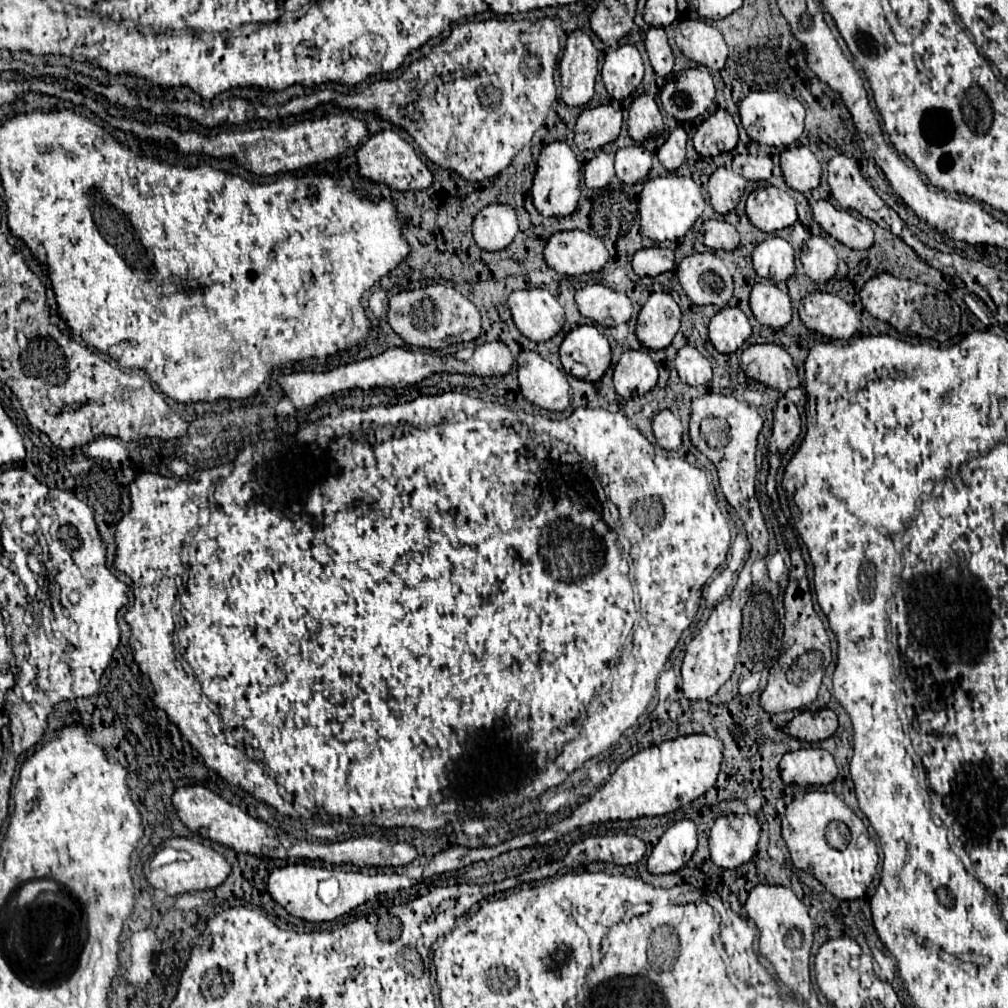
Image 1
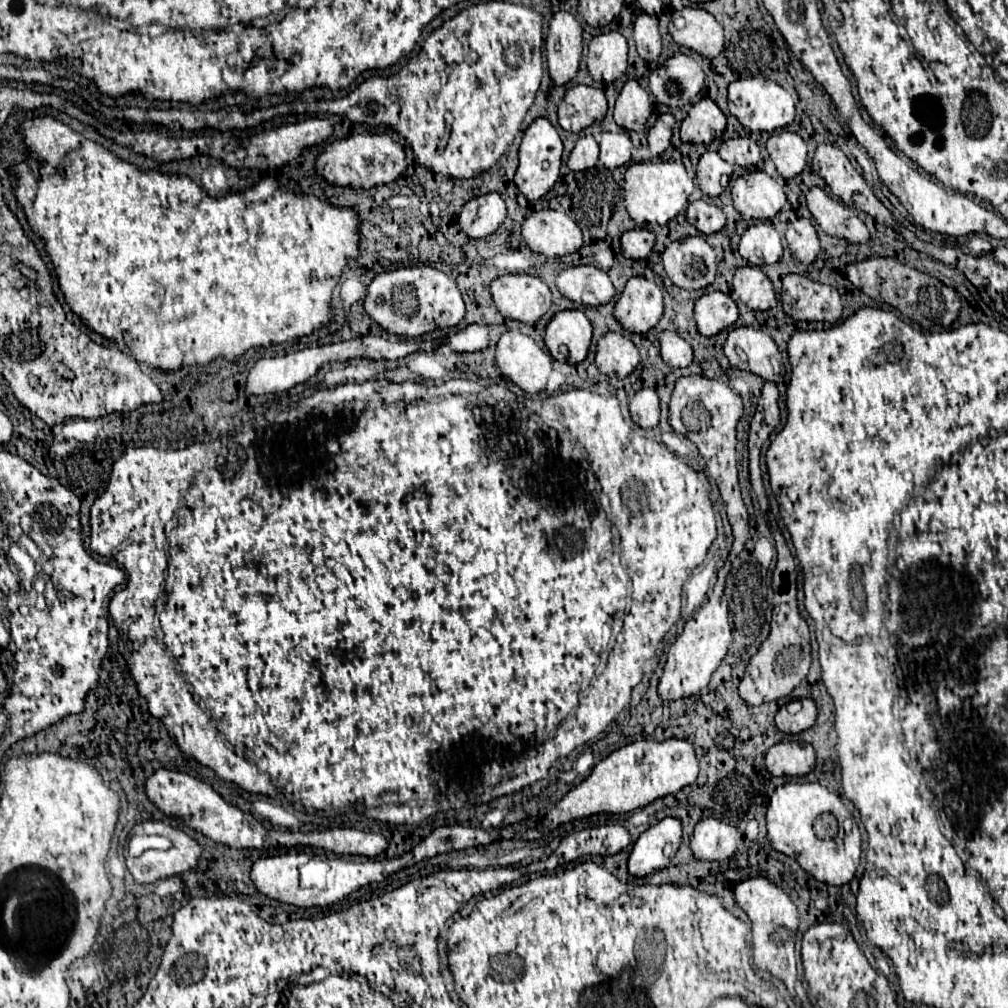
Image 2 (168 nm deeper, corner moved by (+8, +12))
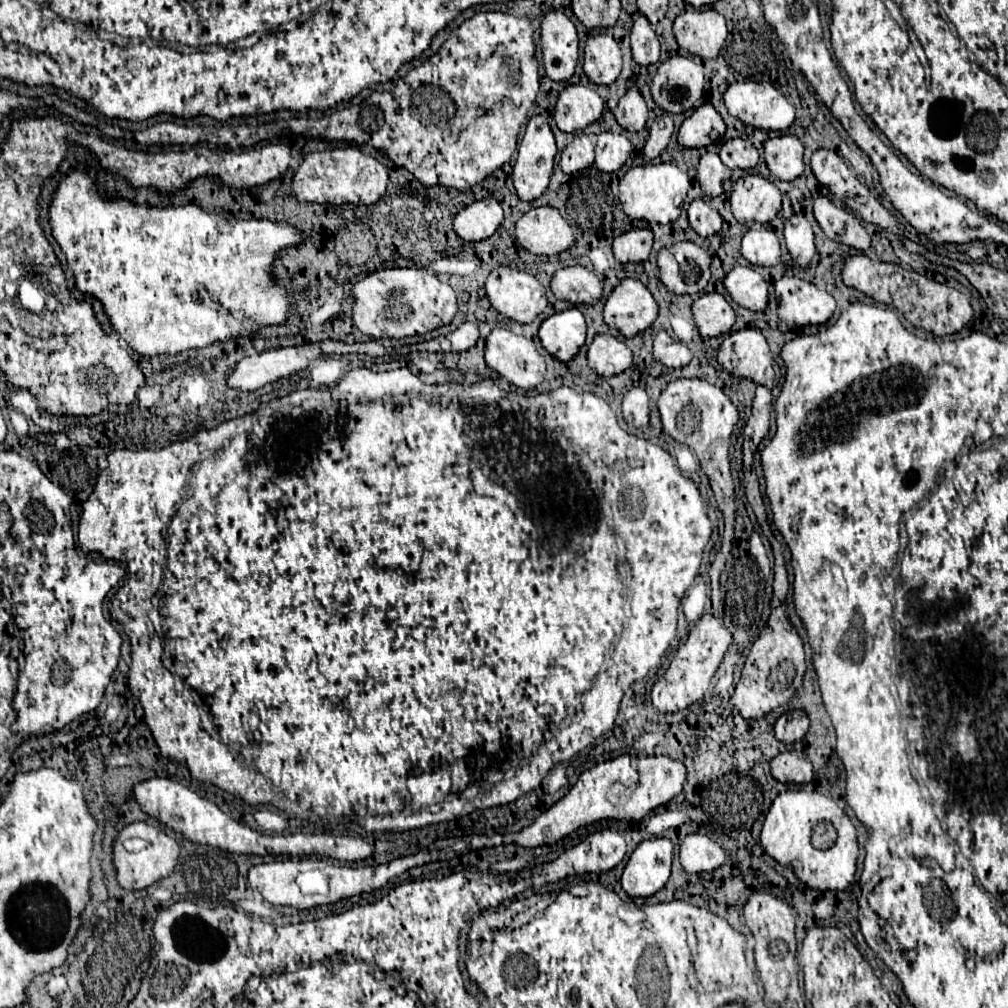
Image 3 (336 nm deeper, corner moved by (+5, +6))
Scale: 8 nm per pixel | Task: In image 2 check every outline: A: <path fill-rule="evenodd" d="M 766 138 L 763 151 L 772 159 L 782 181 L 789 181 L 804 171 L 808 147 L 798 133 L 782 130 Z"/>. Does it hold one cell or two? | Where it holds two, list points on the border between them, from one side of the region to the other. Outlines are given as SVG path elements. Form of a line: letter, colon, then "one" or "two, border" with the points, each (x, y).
A: one

